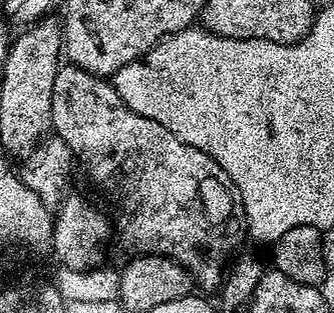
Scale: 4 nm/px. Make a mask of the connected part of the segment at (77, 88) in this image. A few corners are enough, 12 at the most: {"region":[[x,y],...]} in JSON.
{"region":[[62,67],[52,131],[134,253],[216,293],[249,223],[215,158]]}

